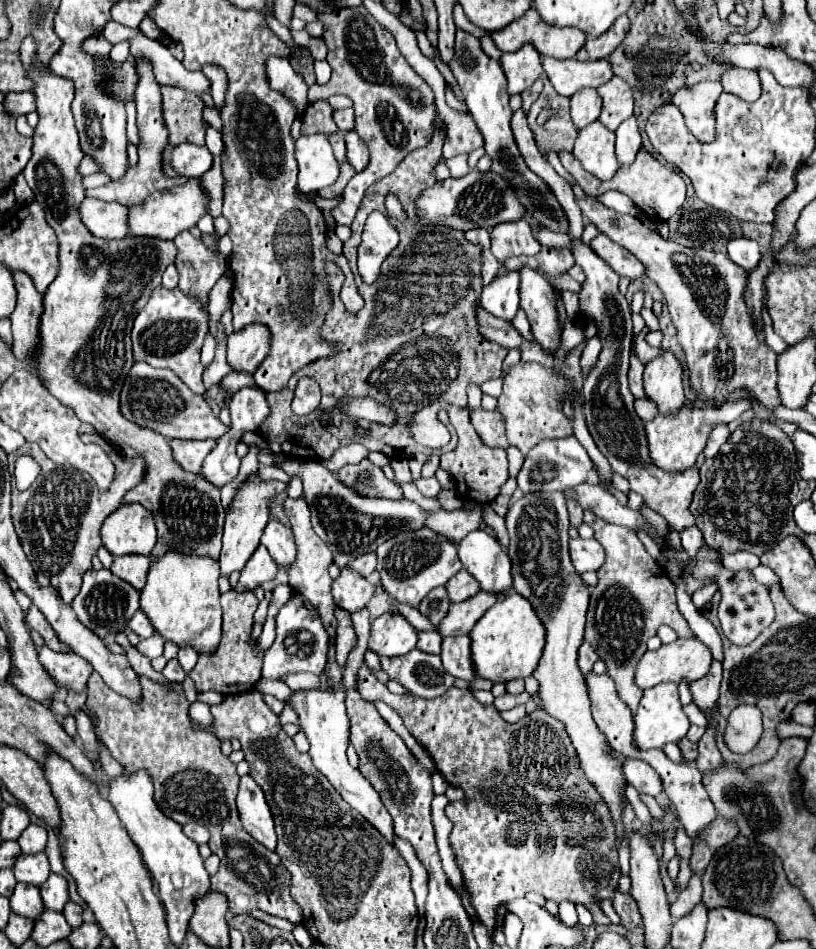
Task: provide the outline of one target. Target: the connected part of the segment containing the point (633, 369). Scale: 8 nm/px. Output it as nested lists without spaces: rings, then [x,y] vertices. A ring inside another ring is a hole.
[[[633,349],[630,353],[630,366],[628,371],[628,383],[632,395],[636,399],[644,399],[646,393],[644,393],[644,385],[642,385],[642,371],[644,371],[644,363],[638,359]]]

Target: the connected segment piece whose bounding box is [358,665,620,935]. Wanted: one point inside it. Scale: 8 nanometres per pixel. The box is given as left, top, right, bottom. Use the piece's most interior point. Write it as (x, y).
(532, 822)

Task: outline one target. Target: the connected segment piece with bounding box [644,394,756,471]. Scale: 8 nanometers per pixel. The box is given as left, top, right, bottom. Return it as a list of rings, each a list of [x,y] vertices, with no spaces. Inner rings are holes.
[[[752,397],[731,403],[721,409],[686,409],[682,407],[680,413],[672,413],[672,417],[664,417],[664,413],[656,415],[654,421],[646,423],[646,435],[648,435],[648,447],[650,447],[650,457],[654,463],[664,469],[664,471],[684,471],[696,463],[696,457],[702,453],[706,447],[706,441],[710,437],[710,431],[716,425],[728,425],[732,419],[738,419],[744,411],[750,409],[750,401],[756,399]]]

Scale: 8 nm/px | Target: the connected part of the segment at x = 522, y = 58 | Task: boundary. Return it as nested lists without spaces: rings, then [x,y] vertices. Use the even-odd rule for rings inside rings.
[[[532,43],[522,45],[522,49],[518,49],[516,53],[504,53],[500,63],[508,79],[510,95],[522,93],[544,73],[542,57],[540,53],[536,53],[536,49],[532,49]]]

